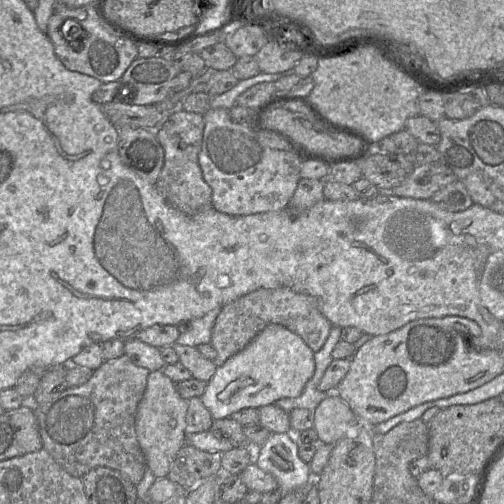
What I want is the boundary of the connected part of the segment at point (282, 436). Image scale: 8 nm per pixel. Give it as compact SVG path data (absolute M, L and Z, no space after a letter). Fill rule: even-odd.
M273 433L259 448L254 448L253 462L276 479L282 493L301 489L310 482L310 464L298 454L298 433Z

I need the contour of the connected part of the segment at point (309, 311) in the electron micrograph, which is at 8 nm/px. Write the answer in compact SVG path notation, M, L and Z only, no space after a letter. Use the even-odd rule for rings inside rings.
M287 287L260 288L221 308L211 334L211 344L216 350L216 358L213 361L217 366L223 364L272 323L280 324L299 335L314 352L324 346L333 327L321 312L314 296L295 292Z

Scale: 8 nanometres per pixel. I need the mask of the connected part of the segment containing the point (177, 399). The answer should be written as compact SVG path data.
M162 370L150 371L147 386L135 415L135 432L144 454L147 469L157 478L167 477L171 463L186 444L186 414L188 400L182 398L176 384Z

